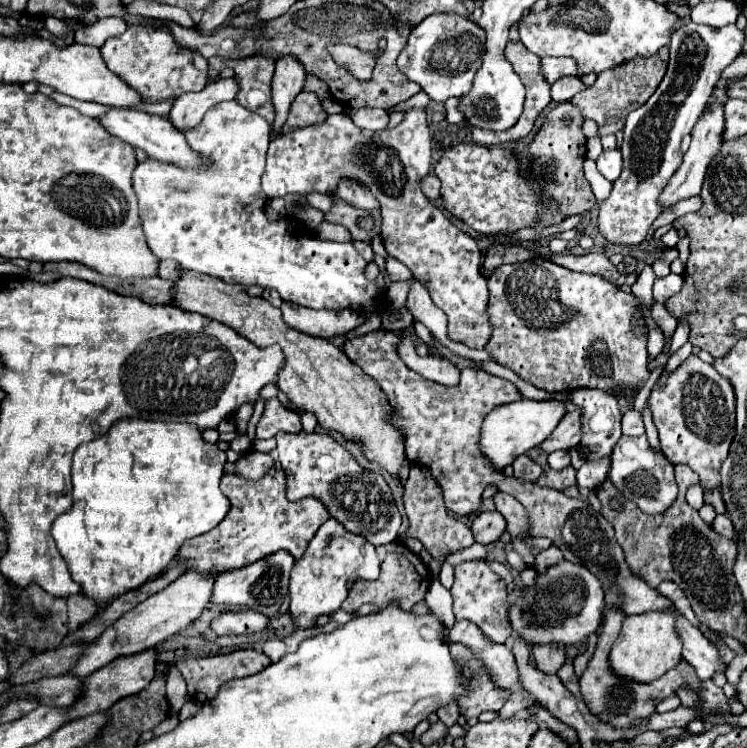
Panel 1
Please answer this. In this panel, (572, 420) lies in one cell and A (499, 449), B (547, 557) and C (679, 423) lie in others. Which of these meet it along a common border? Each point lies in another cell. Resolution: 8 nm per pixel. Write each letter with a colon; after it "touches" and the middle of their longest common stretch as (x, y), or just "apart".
A: touches (555, 427)
B: apart
C: apart

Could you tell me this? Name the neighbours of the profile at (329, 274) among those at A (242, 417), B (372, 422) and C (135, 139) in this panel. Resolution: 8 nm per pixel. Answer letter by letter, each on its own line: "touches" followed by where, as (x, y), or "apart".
A: apart
B: touches (213, 277)
C: touches (179, 165)

